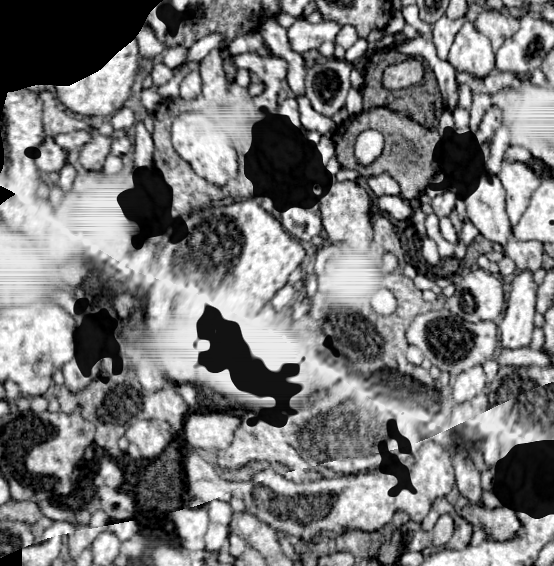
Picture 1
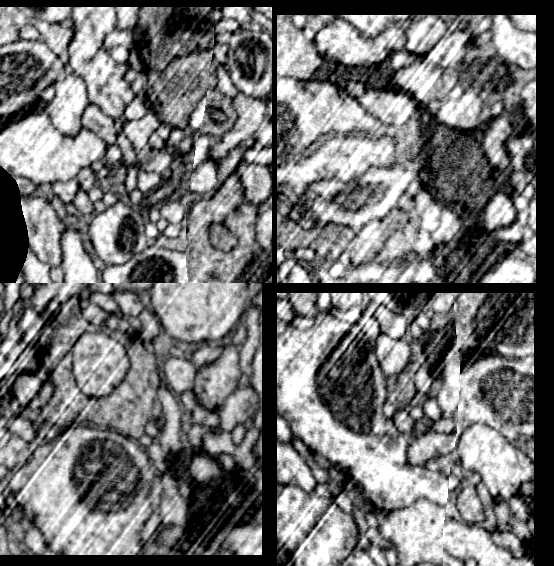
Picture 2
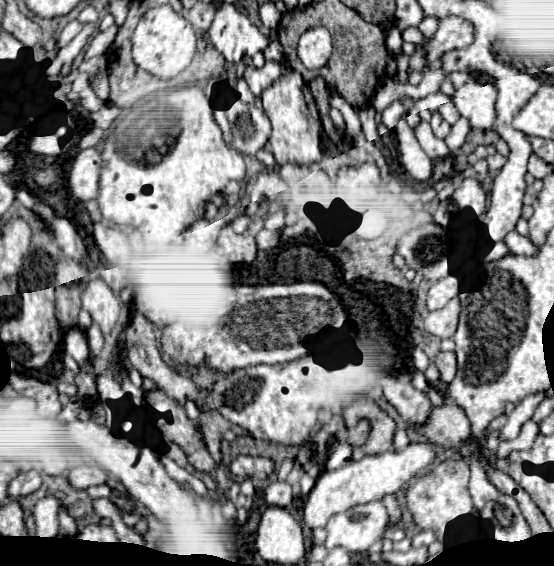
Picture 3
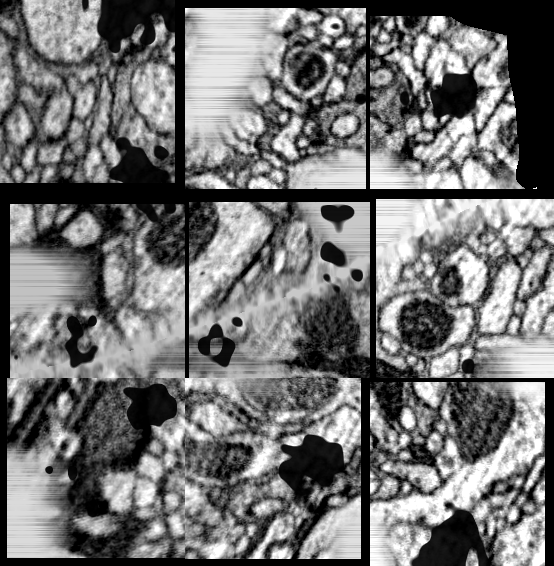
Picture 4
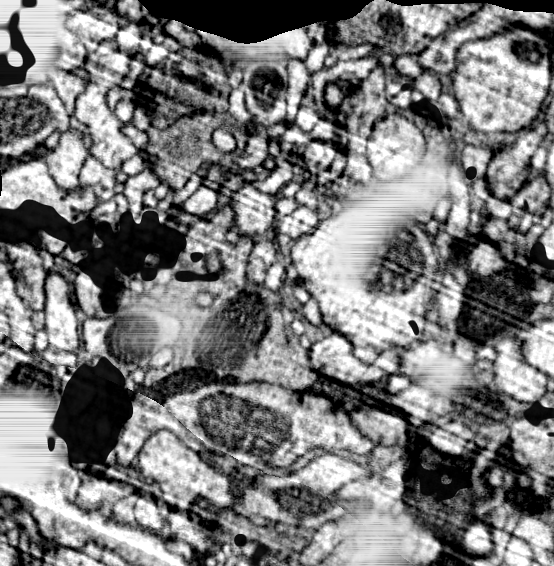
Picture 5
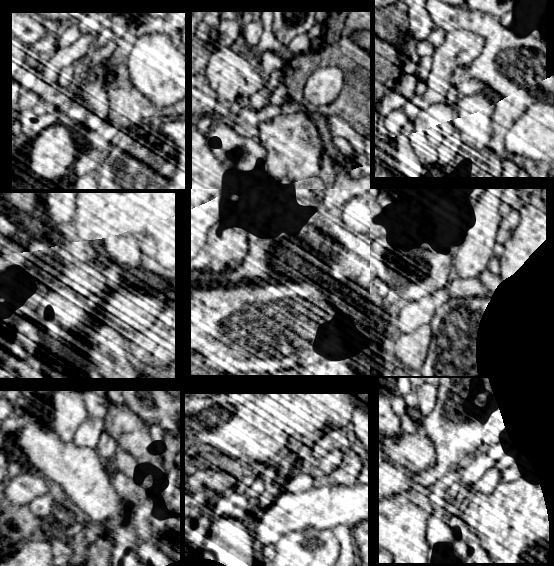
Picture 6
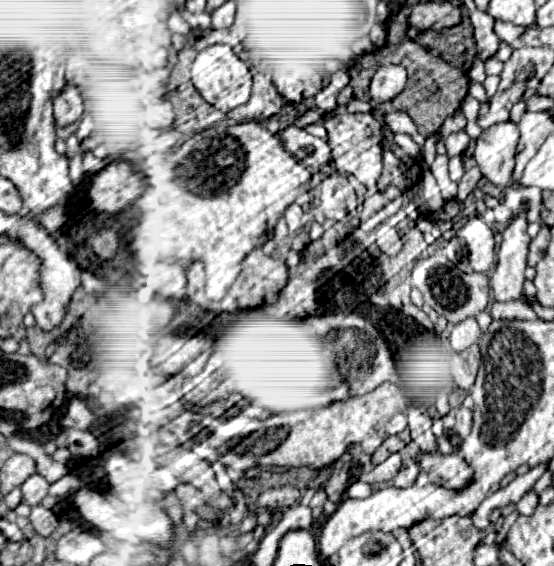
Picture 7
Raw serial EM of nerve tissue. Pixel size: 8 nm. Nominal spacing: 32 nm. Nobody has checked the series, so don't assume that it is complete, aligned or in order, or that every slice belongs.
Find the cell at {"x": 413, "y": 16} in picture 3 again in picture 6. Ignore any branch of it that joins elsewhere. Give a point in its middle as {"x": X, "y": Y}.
{"x": 421, "y": 25}

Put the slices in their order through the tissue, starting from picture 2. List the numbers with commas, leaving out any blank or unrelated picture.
2, 5, 4, 1, 7, 6, 3

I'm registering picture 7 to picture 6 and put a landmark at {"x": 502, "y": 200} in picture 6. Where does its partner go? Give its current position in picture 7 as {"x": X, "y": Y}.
{"x": 530, "y": 222}

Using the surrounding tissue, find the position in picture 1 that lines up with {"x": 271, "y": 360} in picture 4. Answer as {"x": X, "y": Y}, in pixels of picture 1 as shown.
{"x": 317, "y": 389}

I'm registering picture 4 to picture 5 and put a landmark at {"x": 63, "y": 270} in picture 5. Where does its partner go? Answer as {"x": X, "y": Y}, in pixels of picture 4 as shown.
{"x": 504, "y": 265}

